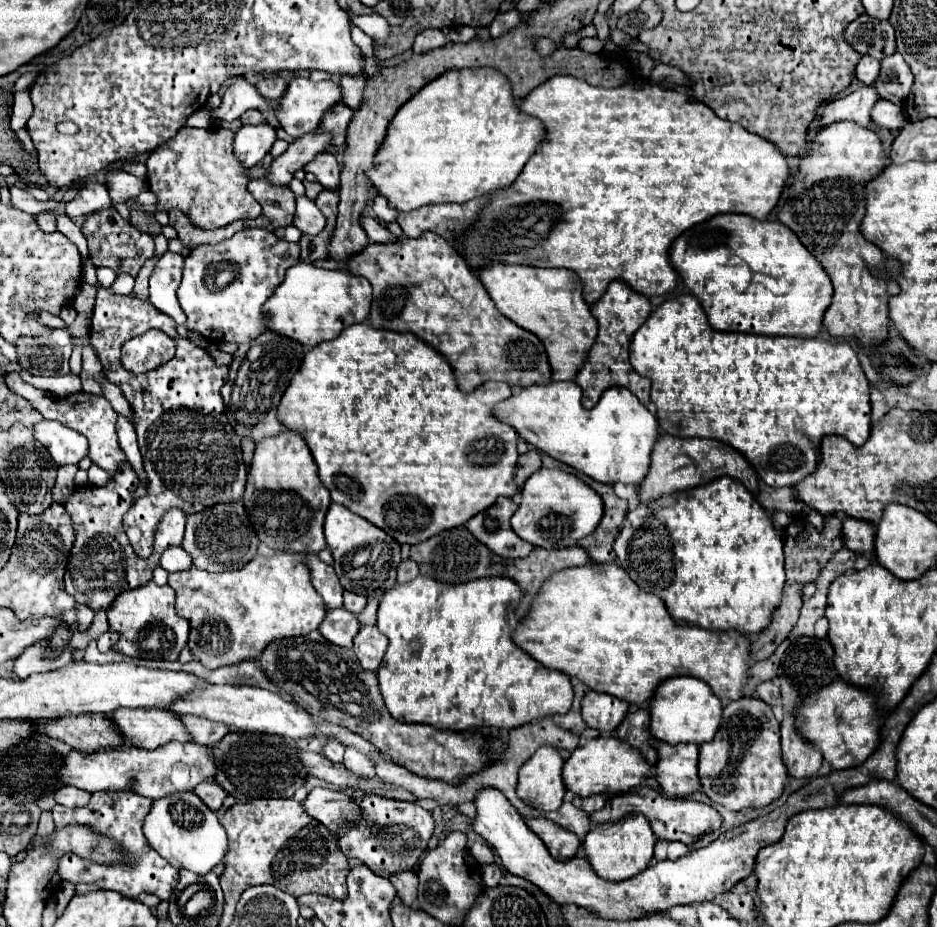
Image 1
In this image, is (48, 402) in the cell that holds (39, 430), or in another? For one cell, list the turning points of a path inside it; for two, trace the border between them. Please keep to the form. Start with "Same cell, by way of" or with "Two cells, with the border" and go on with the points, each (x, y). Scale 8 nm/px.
Two cells, with the border (43, 419), (59, 421), (60, 423), (62, 423), (62, 425), (65, 425), (66, 427), (73, 429), (75, 432), (81, 433), (88, 440), (88, 456)

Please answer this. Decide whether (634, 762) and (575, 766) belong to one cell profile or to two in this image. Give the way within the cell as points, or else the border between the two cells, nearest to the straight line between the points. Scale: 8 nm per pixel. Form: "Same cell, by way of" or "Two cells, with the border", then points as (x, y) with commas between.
Same cell, by way of (605, 762)

